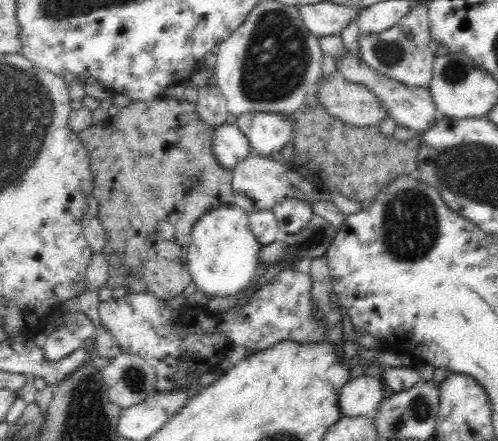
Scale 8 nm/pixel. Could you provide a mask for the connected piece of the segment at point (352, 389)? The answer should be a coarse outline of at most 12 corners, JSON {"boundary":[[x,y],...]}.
{"boundary":[[376,377],[350,379],[336,394],[340,416],[371,416],[382,400]]}

